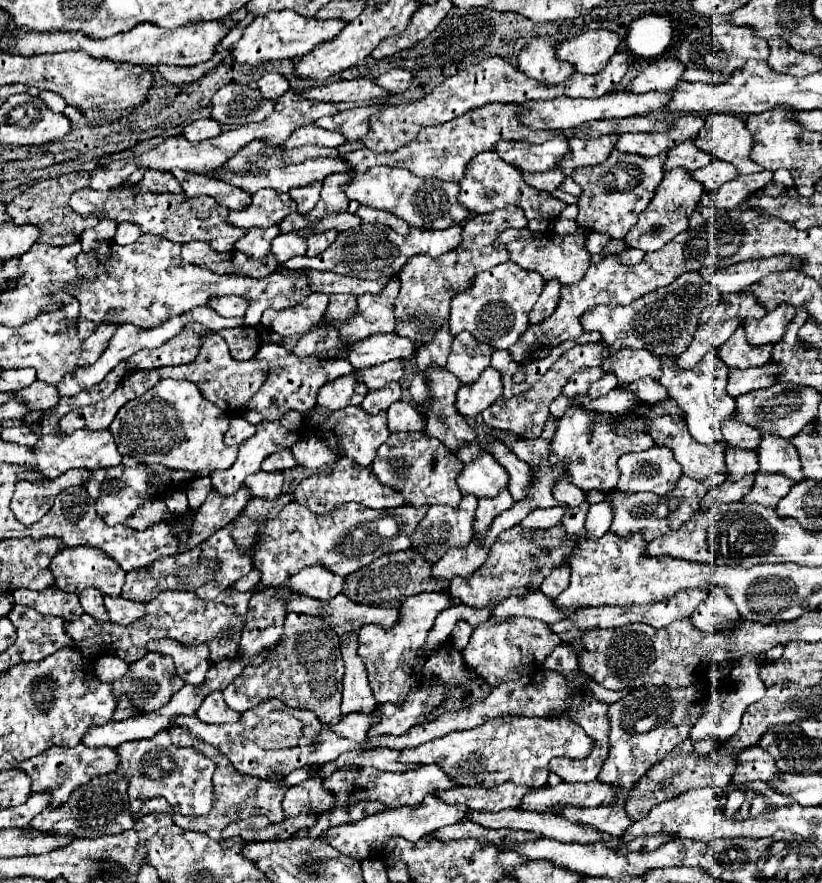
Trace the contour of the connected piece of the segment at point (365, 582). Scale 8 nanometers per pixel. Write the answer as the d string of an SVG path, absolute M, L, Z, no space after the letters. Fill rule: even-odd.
M406 549L398 553L388 553L378 559L374 559L370 565L358 569L356 573L350 573L346 577L342 593L352 599L354 603L364 605L390 605L400 607L402 601L406 601L410 595L418 595L422 591L440 591L448 593L448 581L434 581L432 575L432 563L424 561L416 549Z

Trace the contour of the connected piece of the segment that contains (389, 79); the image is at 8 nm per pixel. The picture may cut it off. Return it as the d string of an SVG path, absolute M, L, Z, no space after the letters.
M392 69L392 71L388 71L388 73L384 73L384 75L374 79L374 83L380 85L388 93L402 93L402 91L406 91L410 81L412 81L412 73L406 71L406 69Z

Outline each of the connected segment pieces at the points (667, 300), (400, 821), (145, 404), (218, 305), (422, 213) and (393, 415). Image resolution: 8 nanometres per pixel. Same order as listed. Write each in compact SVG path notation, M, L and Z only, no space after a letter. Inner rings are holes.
M692 271L686 275L680 275L674 283L642 295L638 301L632 301L630 305L598 305L582 315L582 327L584 331L598 331L602 333L602 341L610 345L610 351L618 351L620 347L630 349L648 349L654 355L680 355L686 351L686 347L692 341L692 335L698 327L698 315L710 307L716 305L722 299L718 289L712 285L706 285L702 281L702 275Z
M428 795L418 805L406 805L402 809L392 809L392 811L384 811L384 813L370 815L370 817L358 821L358 823L332 827L322 839L326 843L330 843L334 849L342 851L344 855L362 861L362 859L368 857L368 849L377 852L377 855L380 856L384 852L380 841L386 841L390 835L404 837L408 841L418 841L420 837L424 837L428 833L434 833L436 829L440 829L444 825L452 825L452 823L460 821L466 813L468 813L466 805L446 805L446 801L438 801L438 797Z
M162 379L158 385L148 389L142 397L128 401L122 405L122 409L116 413L116 419L108 427L120 455L128 455L138 463L160 463L166 465L168 469L178 469L178 471L190 471L190 473L200 473L208 475L218 469L228 469L238 455L238 447L230 447L224 443L224 433L228 429L228 417L222 409L216 405L210 405L202 393L198 393L198 387L192 381L174 381L174 379Z
M212 297L208 303L208 307L212 307L216 313L220 313L222 317L238 317L246 313L248 301L242 297Z
M376 165L366 173L356 173L350 183L342 185L342 191L348 195L348 199L358 201L360 205L370 205L394 213L412 227L420 229L446 229L462 223L470 215L468 209L462 207L456 199L458 189L460 187L456 183L446 183L438 179L420 179L408 169L386 167L386 165Z
M400 399L394 405L390 405L390 409L388 409L388 429L392 433L422 431L420 427L424 427L424 425L426 425L424 415L416 407L412 407L408 401Z

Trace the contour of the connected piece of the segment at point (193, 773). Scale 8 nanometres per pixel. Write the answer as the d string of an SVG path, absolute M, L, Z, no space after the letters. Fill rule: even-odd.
M158 733L158 737L152 737L146 741L130 741L126 745L120 745L116 751L120 755L120 765L116 771L130 781L128 797L130 797L130 811L134 819L138 817L138 811L142 809L144 799L150 799L156 795L162 795L176 813L182 813L182 815L210 813L214 805L212 773L216 769L212 759L200 755L194 749L176 747L170 741L168 733ZM152 753L170 753L170 755L152 755Z

